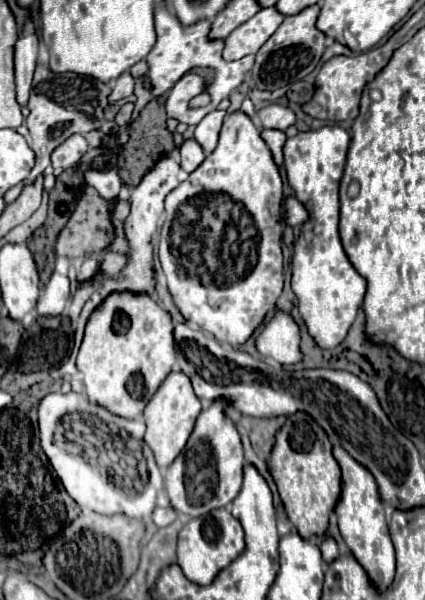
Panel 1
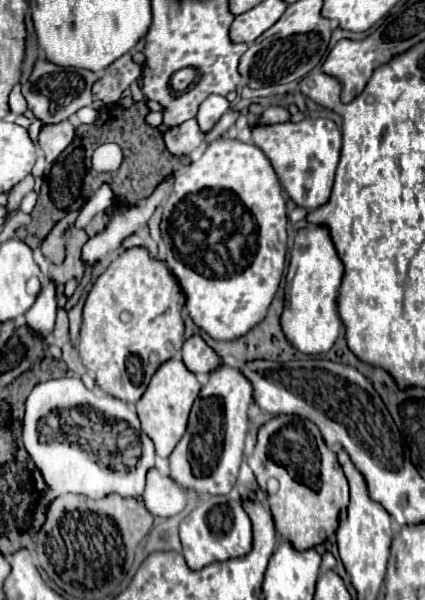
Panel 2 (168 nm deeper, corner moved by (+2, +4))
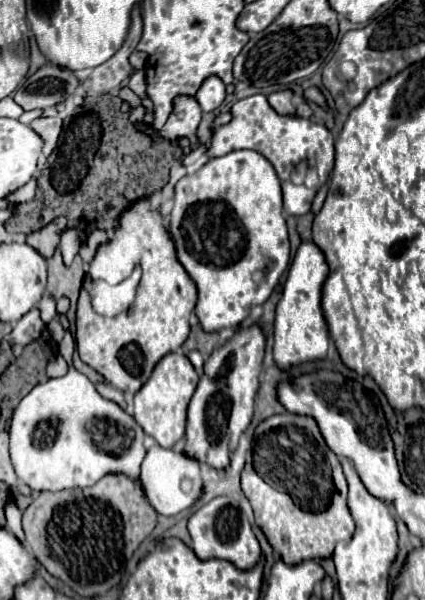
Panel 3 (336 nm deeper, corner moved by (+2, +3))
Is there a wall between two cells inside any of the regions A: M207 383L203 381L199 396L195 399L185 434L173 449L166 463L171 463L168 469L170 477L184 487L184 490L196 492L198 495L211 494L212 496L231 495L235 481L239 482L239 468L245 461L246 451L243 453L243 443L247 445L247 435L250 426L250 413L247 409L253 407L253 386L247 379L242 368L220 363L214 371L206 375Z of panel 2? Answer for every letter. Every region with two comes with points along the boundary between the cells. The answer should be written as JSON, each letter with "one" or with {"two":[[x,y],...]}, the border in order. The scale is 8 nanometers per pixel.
{"A":"one"}

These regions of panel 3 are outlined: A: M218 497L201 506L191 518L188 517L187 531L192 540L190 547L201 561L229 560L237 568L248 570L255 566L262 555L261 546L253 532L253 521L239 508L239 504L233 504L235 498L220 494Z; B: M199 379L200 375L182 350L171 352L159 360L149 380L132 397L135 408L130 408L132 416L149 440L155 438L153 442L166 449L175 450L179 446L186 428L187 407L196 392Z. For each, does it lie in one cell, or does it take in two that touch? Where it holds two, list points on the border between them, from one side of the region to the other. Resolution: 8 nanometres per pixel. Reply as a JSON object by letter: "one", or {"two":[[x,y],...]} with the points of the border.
{"A":"one","B":"one"}

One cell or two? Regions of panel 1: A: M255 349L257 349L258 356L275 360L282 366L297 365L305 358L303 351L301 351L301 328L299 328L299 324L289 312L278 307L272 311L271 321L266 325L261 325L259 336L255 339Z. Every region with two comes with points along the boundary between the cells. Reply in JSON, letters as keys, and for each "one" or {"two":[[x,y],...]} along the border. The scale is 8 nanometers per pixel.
{"A":"one"}

